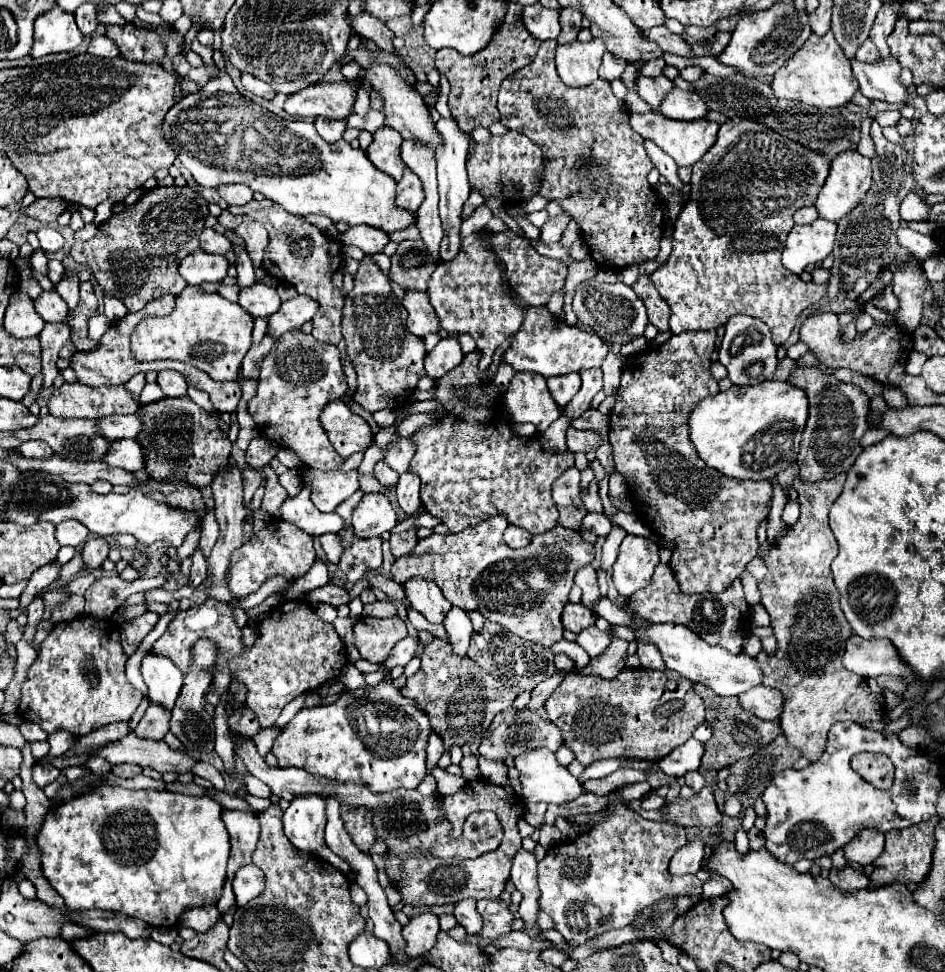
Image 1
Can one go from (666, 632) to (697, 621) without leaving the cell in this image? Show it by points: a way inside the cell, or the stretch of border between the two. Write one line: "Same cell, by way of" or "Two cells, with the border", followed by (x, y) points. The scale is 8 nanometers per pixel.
Two cells, with the border (643, 618), (654, 623), (670, 622), (686, 625), (686, 627), (692, 629), (694, 633), (700, 635), (709, 644), (719, 645), (733, 654), (743, 652)

